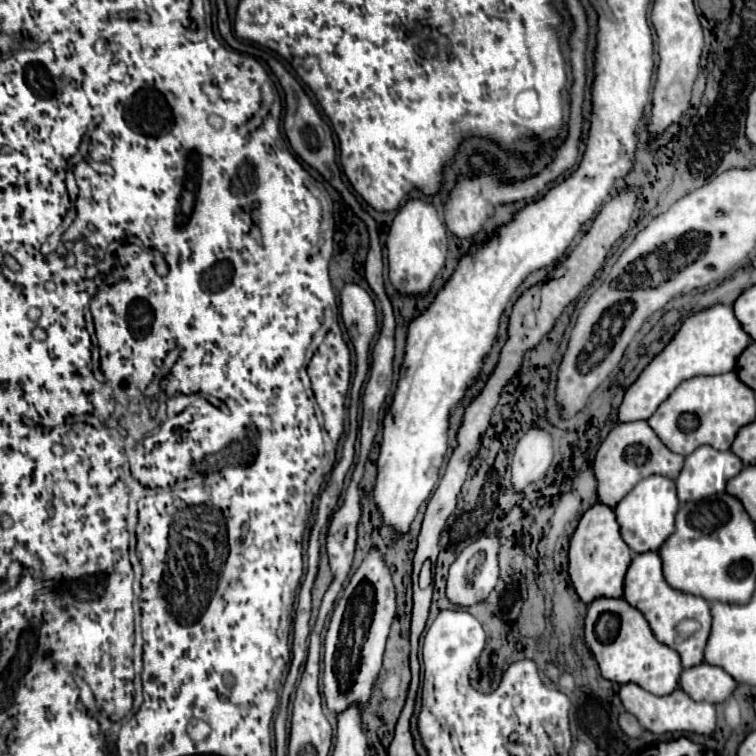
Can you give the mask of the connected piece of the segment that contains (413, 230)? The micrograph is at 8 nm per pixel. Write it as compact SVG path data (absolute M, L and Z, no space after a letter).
M411 200L405 206L401 206L391 222L387 236L389 278L393 286L405 296L427 294L435 280L435 274L441 270L445 262L445 256L447 256L447 234L437 208L423 200Z

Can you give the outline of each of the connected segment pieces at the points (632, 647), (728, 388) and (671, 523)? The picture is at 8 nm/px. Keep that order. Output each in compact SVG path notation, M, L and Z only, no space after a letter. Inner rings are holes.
M601 598L601 600L595 600L589 604L587 616L585 616L585 642L587 642L589 650L593 652L601 674L611 682L617 682L617 684L633 682L633 684L639 684L641 688L645 688L647 692L651 692L655 696L665 696L665 694L673 692L679 684L679 674L681 674L679 654L675 650L671 650L669 646L661 644L653 636L645 616L637 608L629 606L623 598Z
M727 372L719 376L695 376L685 380L663 404L659 404L659 408L647 422L669 450L681 456L689 456L703 444L709 444L717 450L729 450L737 430L745 424L751 424L753 420L753 390L745 388L745 384L737 380L735 372Z
M649 476L643 478L617 506L615 516L621 526L621 538L629 548L637 554L659 550L665 538L675 530L675 514L679 508L679 500L675 494L675 482L665 476Z

